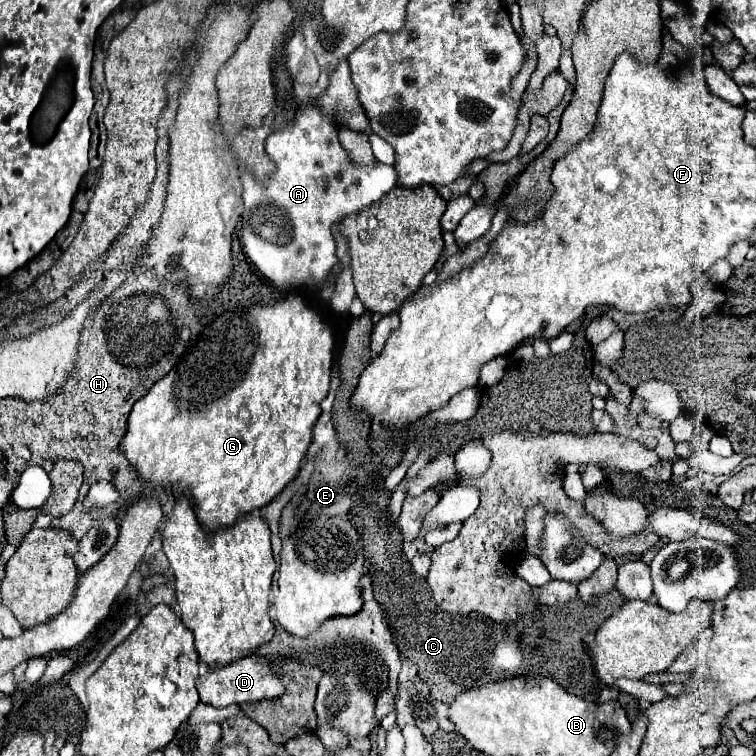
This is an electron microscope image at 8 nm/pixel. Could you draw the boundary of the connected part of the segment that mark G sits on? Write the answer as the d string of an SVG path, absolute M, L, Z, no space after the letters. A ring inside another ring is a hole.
M292 293L286 299L276 301L276 303L254 305L248 311L244 311L242 315L238 313L238 317L234 317L234 313L220 315L202 331L202 335L196 341L192 341L188 345L182 359L178 361L178 365L166 377L162 377L158 383L154 383L154 387L142 399L138 399L136 405L132 407L130 419L128 419L128 431L122 439L122 451L124 451L126 459L130 461L130 465L138 471L138 475L144 481L158 483L162 487L168 485L168 481L170 481L174 491L182 491L192 501L194 511L198 515L198 521L212 531L218 527L224 527L224 525L232 525L234 519L238 519L244 513L252 513L254 509L262 509L300 471L300 465L302 465L306 451L308 451L308 445L312 441L314 423L318 421L318 417L322 413L320 403L322 403L322 399L326 399L328 389L330 389L332 349L334 349L332 329L322 321L320 313L316 313L298 293Z

